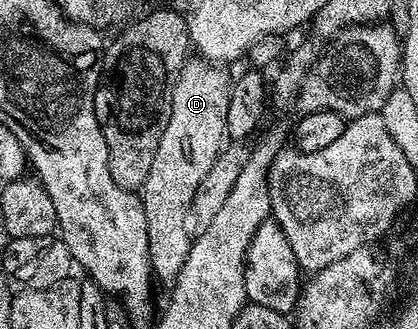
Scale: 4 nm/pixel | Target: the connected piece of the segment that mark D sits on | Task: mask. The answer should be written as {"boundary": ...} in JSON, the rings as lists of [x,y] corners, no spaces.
{"boundary":[[[192,57],[185,62],[183,69],[180,71],[180,80],[174,85],[174,97],[172,98],[172,112],[170,113],[170,121],[166,121],[166,133],[162,133],[162,141],[158,141],[158,149],[154,153],[154,162],[150,165],[150,173],[146,173],[146,181],[144,182],[144,186],[142,188],[142,202],[144,205],[144,212],[146,213],[146,233],[148,234],[148,256],[150,257],[150,265],[152,266],[152,273],[153,276],[157,280],[160,279],[162,282],[165,283],[165,285],[171,284],[175,279],[178,277],[178,273],[182,269],[182,265],[186,261],[186,257],[190,253],[190,249],[192,248],[192,241],[194,238],[193,232],[188,232],[188,219],[190,223],[190,216],[192,215],[192,202],[194,201],[194,193],[198,193],[198,185],[202,185],[202,177],[206,177],[206,173],[210,173],[210,165],[214,165],[214,161],[218,156],[220,156],[220,149],[221,147],[225,146],[226,143],[226,132],[224,130],[224,126],[226,125],[226,109],[228,108],[228,102],[230,101],[230,93],[232,92],[232,84],[230,82],[230,75],[227,75],[226,72],[224,72],[225,68],[223,66],[209,63],[206,59],[201,59],[199,57]]]}

